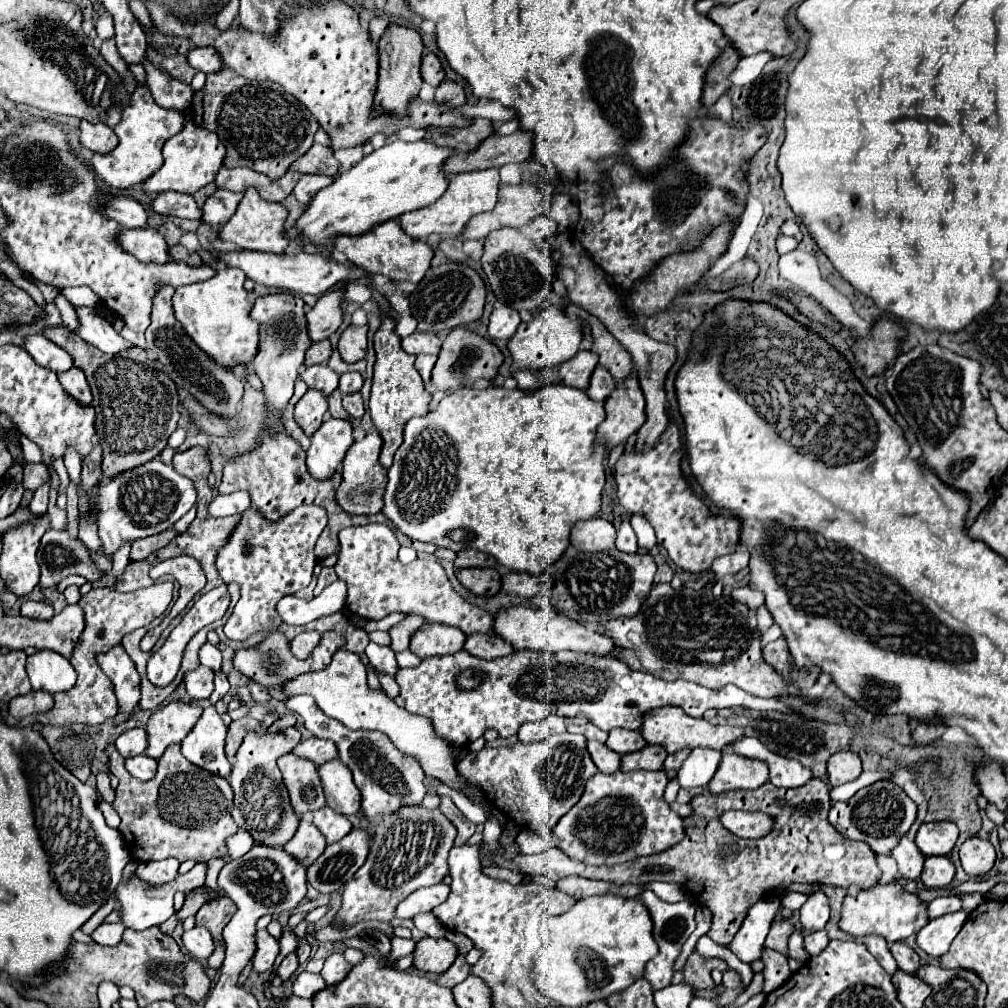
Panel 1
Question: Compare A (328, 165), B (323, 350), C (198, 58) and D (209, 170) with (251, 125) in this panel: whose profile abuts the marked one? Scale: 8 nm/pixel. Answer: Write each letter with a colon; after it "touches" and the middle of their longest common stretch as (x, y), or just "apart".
A: touches (301, 156)
B: apart
C: touches (216, 72)
D: touches (215, 133)

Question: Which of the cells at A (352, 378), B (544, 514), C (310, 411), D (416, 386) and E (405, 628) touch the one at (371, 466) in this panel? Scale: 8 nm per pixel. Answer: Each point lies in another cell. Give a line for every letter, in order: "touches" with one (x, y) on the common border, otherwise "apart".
A: apart
B: touches (384, 489)
C: apart
D: touches (380, 450)
E: apart

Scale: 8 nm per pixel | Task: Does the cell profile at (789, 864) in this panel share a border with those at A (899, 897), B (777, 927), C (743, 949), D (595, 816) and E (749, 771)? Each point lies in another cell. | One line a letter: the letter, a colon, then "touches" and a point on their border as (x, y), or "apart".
A: touches (871, 886)
B: apart
C: touches (745, 917)
D: touches (625, 860)
E: touches (736, 789)

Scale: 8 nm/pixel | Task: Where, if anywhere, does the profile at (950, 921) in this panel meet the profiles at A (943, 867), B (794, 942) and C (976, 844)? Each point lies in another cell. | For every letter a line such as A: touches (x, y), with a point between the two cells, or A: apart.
A: apart
B: apart
C: apart

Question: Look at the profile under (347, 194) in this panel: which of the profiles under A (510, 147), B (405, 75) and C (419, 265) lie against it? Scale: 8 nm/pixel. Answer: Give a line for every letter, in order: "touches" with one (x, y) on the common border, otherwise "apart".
A: touches (445, 164)
B: apart
C: touches (366, 231)

